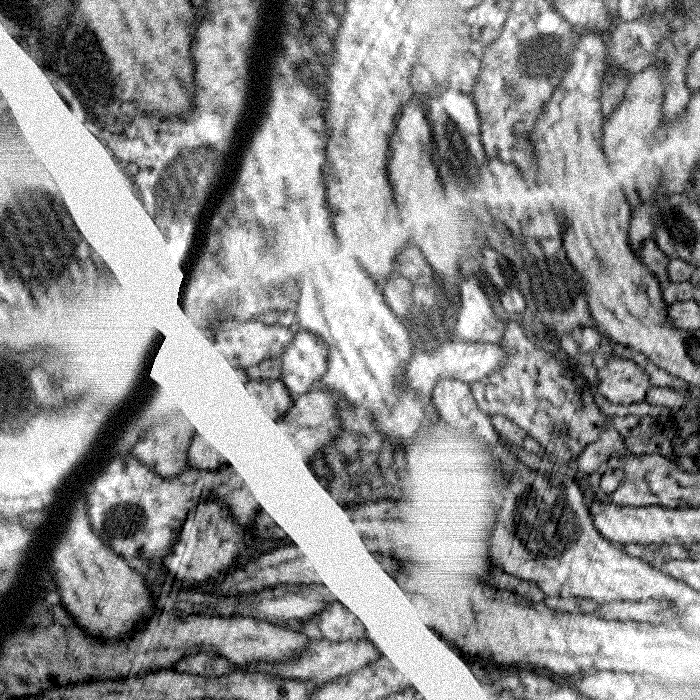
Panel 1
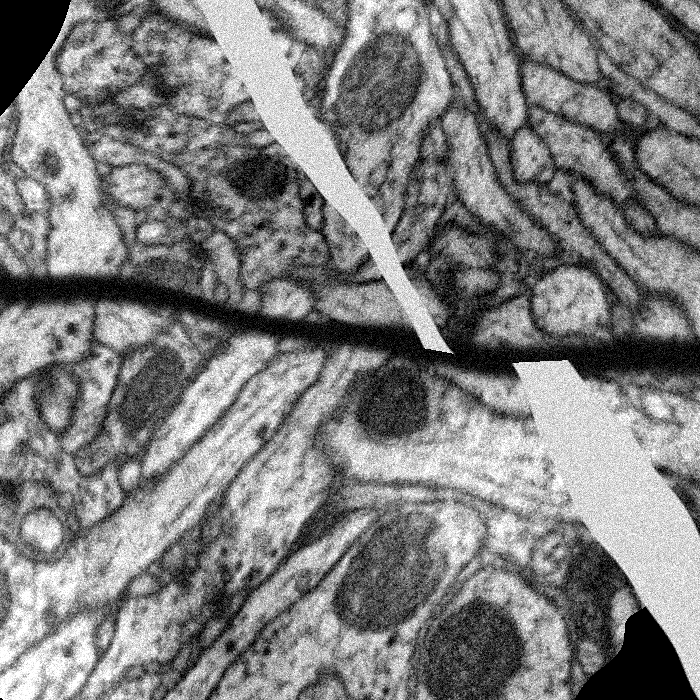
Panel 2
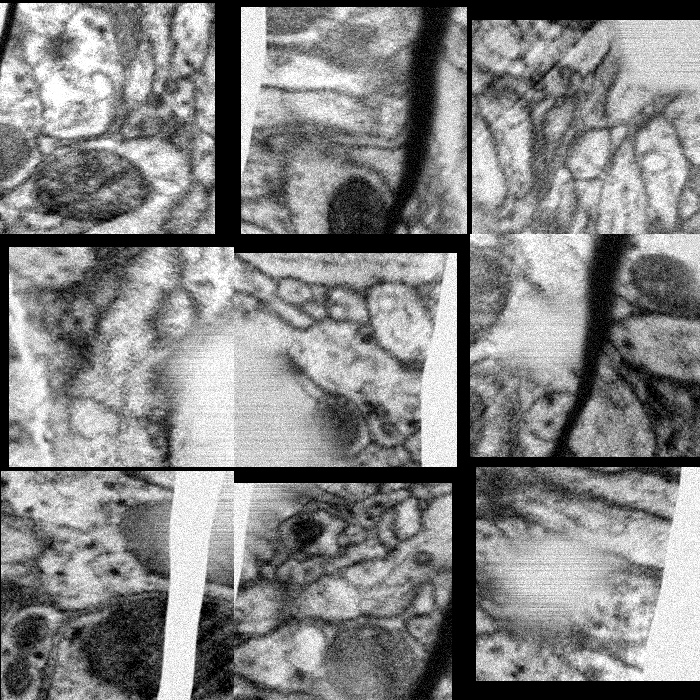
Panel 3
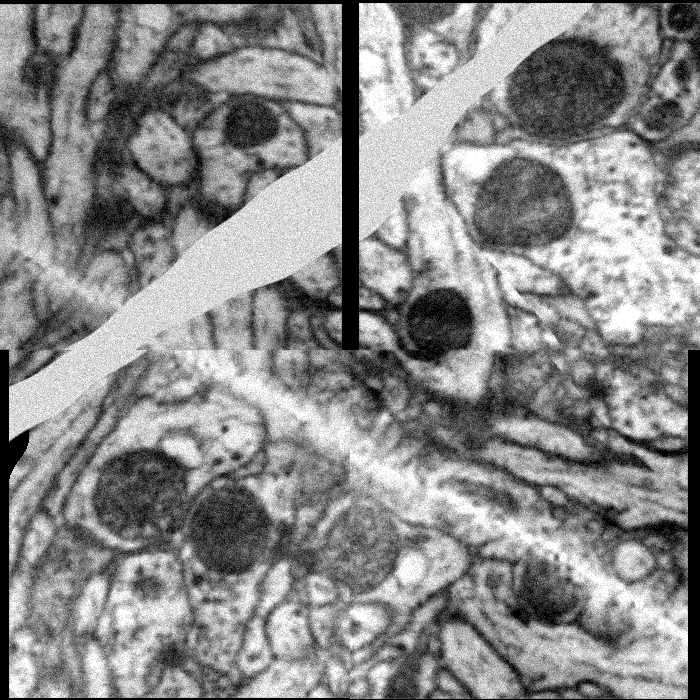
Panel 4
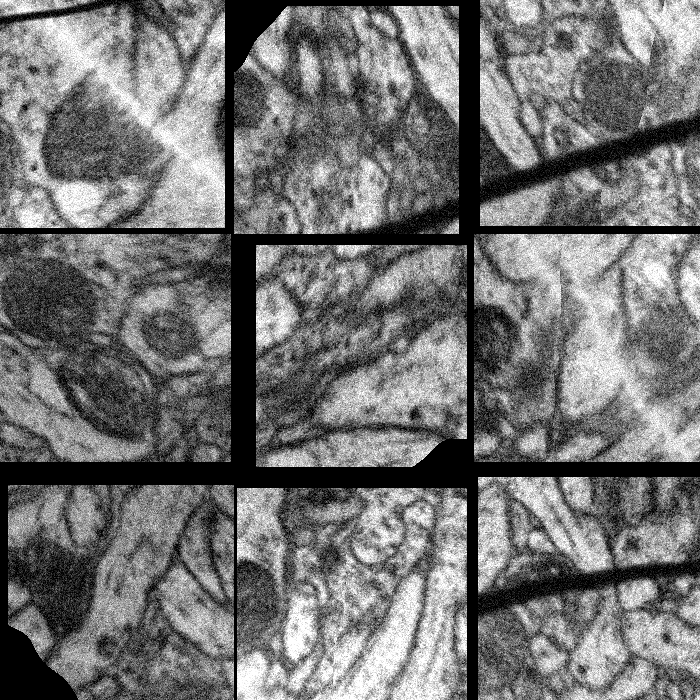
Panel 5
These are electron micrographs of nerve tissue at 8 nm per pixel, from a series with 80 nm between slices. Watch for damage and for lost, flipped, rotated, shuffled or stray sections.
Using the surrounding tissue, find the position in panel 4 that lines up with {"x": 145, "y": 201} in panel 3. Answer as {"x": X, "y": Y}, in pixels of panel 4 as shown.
{"x": 100, "y": 480}

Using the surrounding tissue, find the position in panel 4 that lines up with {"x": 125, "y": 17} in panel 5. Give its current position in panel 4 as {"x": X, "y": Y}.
{"x": 555, "y": 275}

